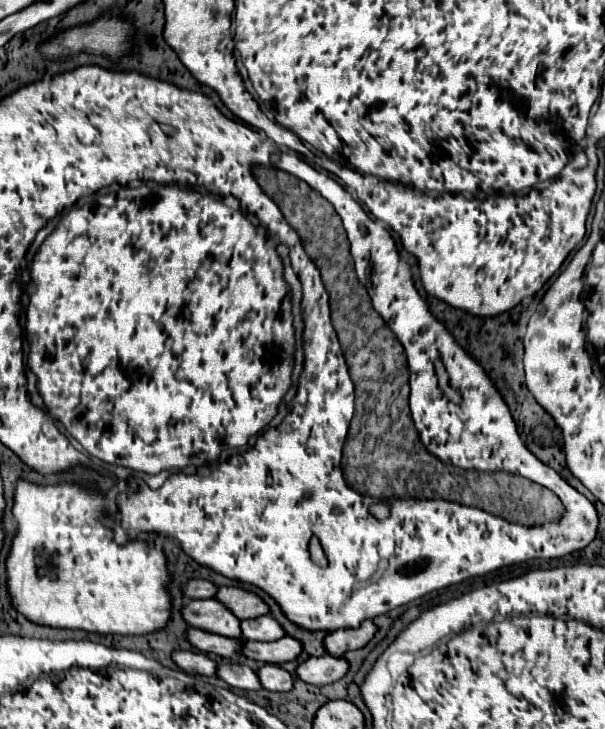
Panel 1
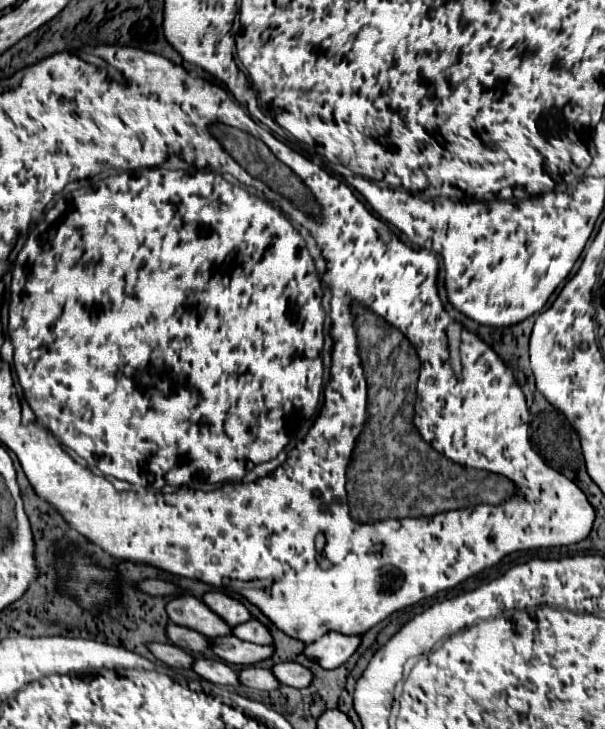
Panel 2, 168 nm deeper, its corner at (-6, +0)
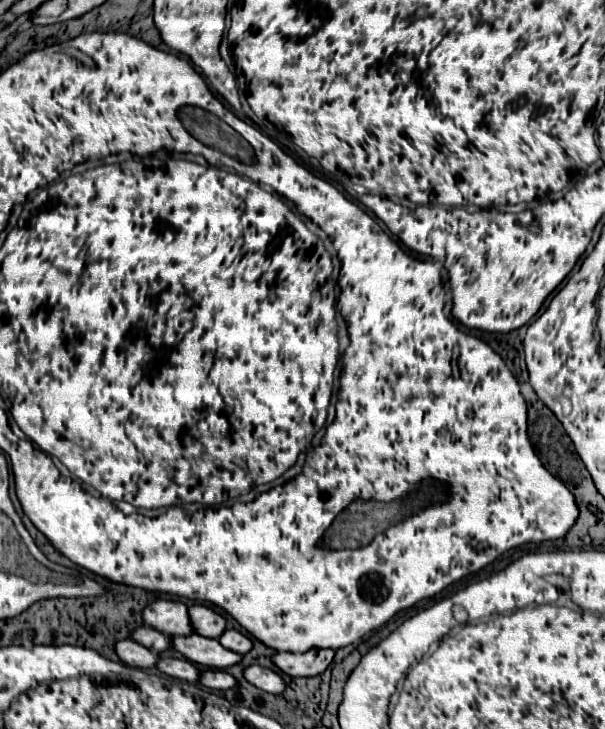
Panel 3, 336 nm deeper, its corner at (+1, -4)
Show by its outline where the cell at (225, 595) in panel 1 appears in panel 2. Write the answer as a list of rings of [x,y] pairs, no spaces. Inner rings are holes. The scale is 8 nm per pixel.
[[[209,591],[209,593],[205,593],[203,601],[205,601],[205,605],[211,611],[215,611],[221,619],[225,619],[231,627],[235,627],[235,625],[251,619],[249,609],[241,601],[229,597],[229,595],[221,593],[221,591]]]

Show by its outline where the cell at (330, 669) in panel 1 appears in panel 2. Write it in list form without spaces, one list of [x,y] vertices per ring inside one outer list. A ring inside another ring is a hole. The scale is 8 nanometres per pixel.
[[[279,663],[271,669],[275,673],[275,677],[283,683],[283,685],[289,685],[289,687],[309,687],[311,681],[313,681],[313,671],[299,665],[299,663]]]

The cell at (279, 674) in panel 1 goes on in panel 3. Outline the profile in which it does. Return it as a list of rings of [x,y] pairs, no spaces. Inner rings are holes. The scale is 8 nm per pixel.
[[[202,669],[198,683],[210,689],[230,689],[236,687],[236,679],[226,673],[226,671],[218,671],[218,669]]]

